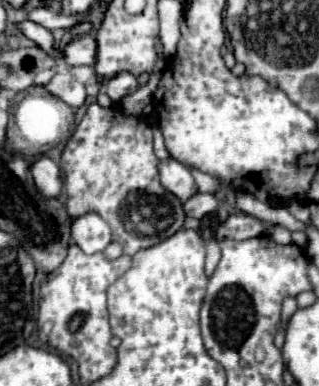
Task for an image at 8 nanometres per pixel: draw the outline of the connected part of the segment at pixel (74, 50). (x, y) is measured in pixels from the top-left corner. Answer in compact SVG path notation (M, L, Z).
M95 36L75 38L63 52L65 52L65 62L69 66L95 64L95 60L97 60L97 40L95 40Z

